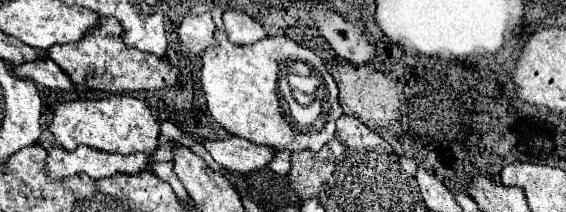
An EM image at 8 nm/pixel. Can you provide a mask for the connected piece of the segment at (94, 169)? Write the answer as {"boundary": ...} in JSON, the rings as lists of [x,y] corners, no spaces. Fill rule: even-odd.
{"boundary":[[[161,138],[159,140],[159,146],[153,154],[129,154],[129,156],[123,156],[123,154],[111,154],[111,152],[103,152],[103,150],[93,150],[89,146],[79,146],[77,150],[73,152],[67,152],[63,150],[61,146],[55,146],[49,150],[49,158],[47,158],[47,170],[53,174],[53,178],[65,178],[65,176],[73,176],[73,174],[79,174],[79,172],[85,172],[87,176],[95,178],[95,180],[101,180],[101,178],[109,178],[117,172],[123,172],[123,174],[139,174],[143,170],[151,170],[151,162],[157,162],[157,160],[173,160],[173,140],[165,140]]]}

